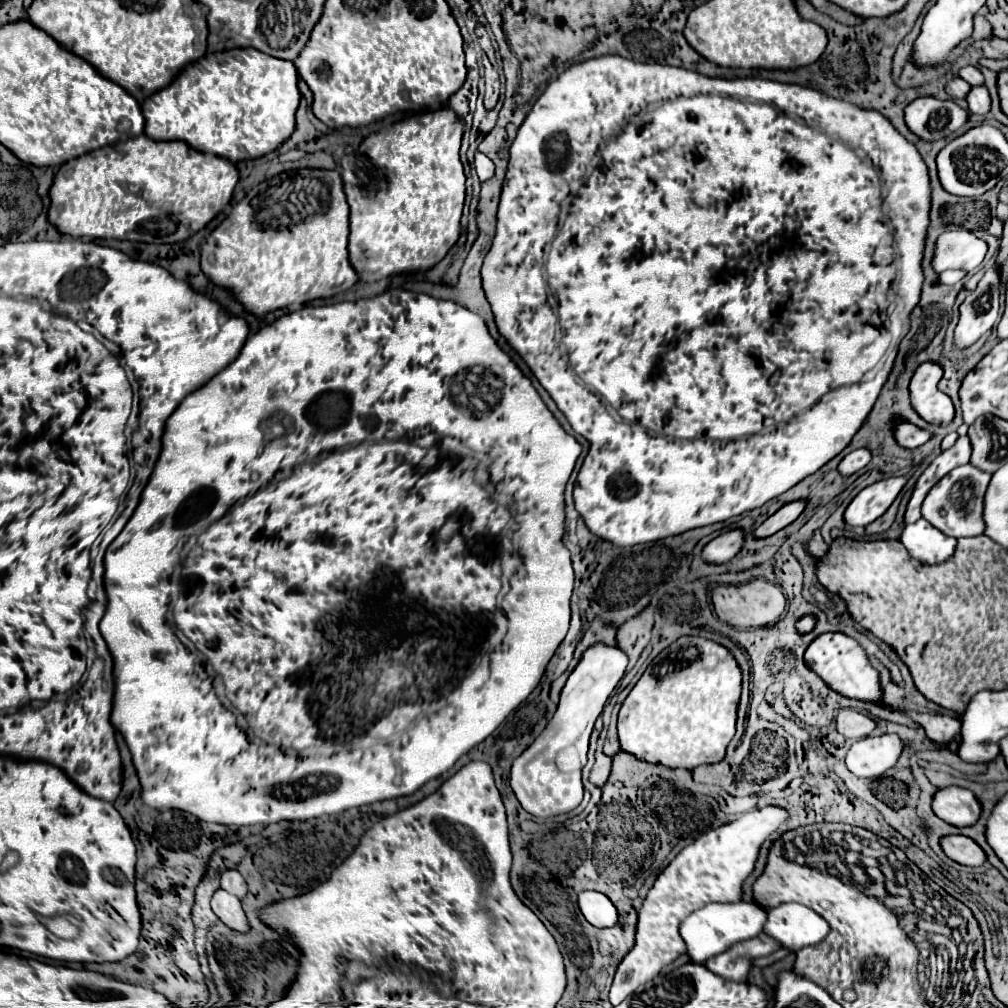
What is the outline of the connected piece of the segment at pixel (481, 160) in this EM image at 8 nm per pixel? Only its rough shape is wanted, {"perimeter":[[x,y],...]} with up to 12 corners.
{"perimeter":[[481,151],[475,153],[475,169],[481,181],[495,173],[493,161]]}

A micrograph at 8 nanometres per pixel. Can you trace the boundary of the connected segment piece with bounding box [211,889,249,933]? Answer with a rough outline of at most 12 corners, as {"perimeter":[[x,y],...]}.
{"perimeter":[[225,889],[211,899],[215,915],[231,929],[249,929],[239,897]]}

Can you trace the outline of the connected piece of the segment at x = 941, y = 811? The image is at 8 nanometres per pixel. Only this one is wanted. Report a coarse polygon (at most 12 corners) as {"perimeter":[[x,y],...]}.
{"perimeter":[[963,787],[939,789],[933,811],[955,827],[969,827],[981,803]]}

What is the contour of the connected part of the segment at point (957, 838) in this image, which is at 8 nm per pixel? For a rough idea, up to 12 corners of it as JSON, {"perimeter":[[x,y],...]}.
{"perimeter":[[965,835],[941,839],[943,851],[961,865],[979,867],[985,851]]}

